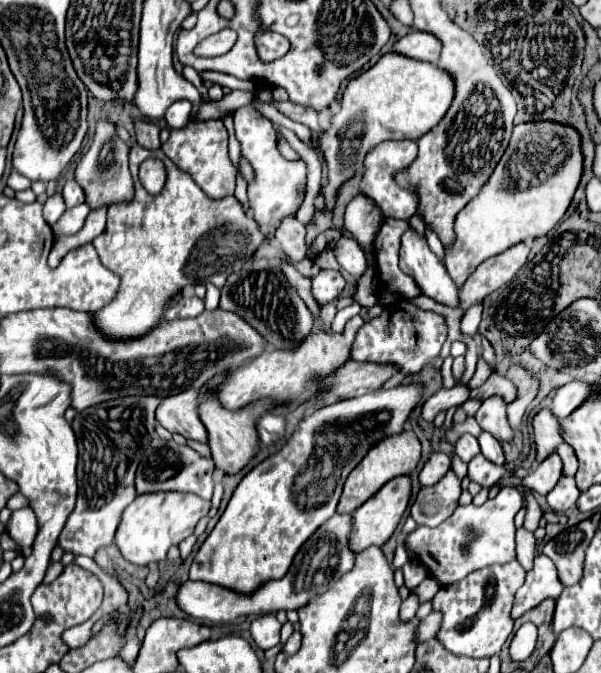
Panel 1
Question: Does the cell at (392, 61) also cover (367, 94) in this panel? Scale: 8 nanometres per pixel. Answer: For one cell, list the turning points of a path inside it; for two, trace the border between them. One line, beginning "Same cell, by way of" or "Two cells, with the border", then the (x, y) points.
Same cell, by way of (380, 78)

